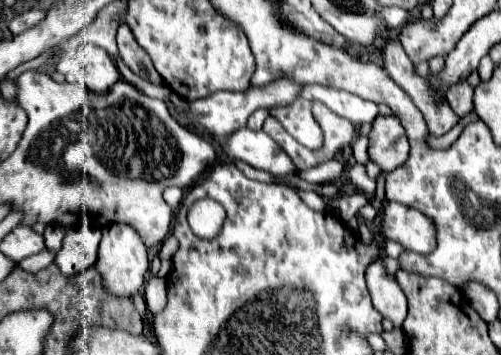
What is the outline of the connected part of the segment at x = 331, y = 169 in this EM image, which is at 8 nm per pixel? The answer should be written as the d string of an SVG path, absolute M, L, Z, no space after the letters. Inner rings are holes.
M329 160L313 170L305 170L305 172L299 172L297 176L309 184L323 184L323 182L331 182L331 180L337 180L341 174L343 174L343 166L345 162L343 160Z

